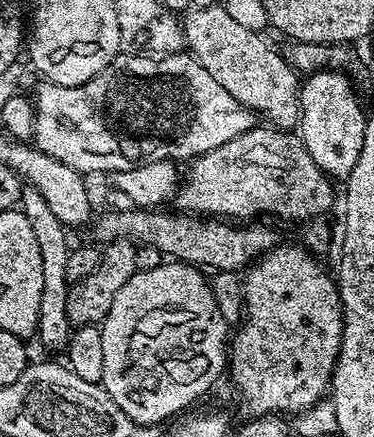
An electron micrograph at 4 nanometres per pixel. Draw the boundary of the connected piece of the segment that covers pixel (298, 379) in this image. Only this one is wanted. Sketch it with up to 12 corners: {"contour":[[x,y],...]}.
{"contour":[[275,246],[245,273],[228,372],[247,417],[327,395],[333,275]]}

